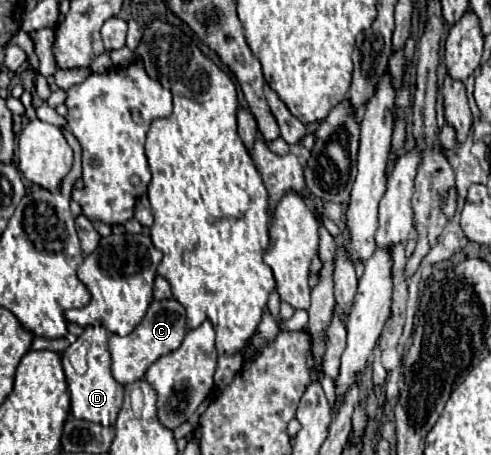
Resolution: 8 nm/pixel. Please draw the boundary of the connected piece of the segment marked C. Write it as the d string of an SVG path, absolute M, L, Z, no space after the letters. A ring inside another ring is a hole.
M153 300L145 318L141 320L141 324L125 338L113 334L109 338L109 350L111 350L111 372L113 372L113 378L127 386L127 384L133 384L137 380L141 380L147 372L147 368L161 356L177 350L183 342L187 334L187 328L185 328L185 308L175 300Z

